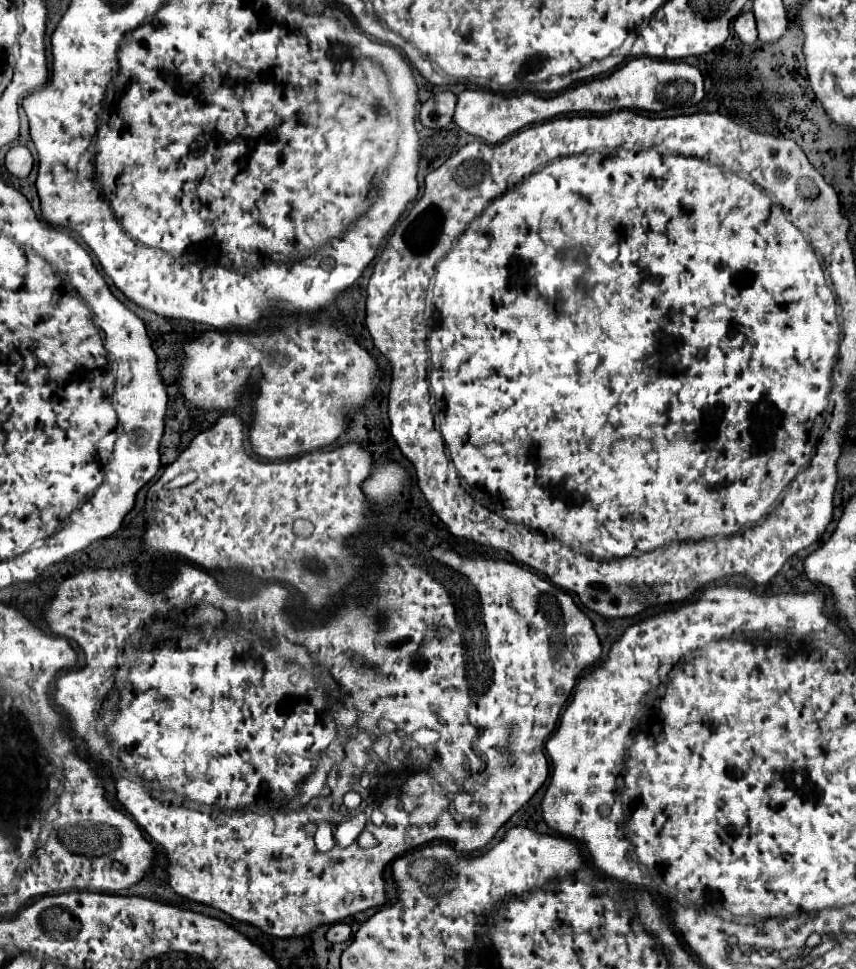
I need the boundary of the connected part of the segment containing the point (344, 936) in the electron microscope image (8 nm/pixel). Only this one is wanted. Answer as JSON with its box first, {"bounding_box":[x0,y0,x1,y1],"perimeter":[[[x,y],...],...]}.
{"bounding_box":[325,923,351,943],"perimeter":[[[335,923],[329,927],[329,931],[325,933],[325,937],[331,941],[331,943],[345,943],[351,935],[351,927],[345,925],[345,923]]]}

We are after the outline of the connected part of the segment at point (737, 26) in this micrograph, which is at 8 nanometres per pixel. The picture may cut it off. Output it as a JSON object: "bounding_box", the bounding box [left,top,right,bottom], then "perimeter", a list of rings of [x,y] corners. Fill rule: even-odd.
{"bounding_box":[733,11,757,45],"perimeter":[[[751,11],[741,13],[735,21],[733,21],[733,29],[737,33],[737,37],[745,43],[745,45],[753,45],[757,41],[757,23],[755,23],[755,15]]]}

